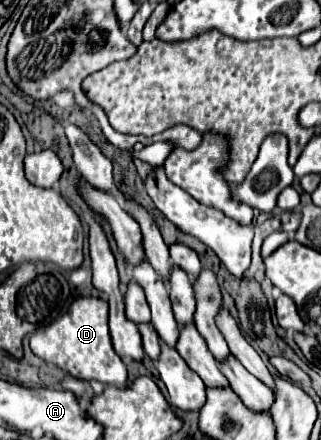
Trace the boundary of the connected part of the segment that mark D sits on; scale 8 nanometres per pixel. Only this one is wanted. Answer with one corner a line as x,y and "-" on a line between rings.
94,296
76,298
66,314
62,314
58,320
54,320
46,327
37,328
32,333
30,336
32,352
46,362
58,364
62,370
68,370
74,378
124,386
126,368
110,344
106,312
108,312
108,302
104,302
102,298
94,298

